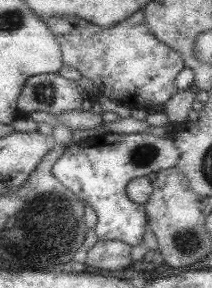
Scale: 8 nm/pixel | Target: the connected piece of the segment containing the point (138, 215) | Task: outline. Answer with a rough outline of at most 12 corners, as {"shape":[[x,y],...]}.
{"shape":[[111,133],[69,145],[52,174],[97,214],[99,240],[143,243],[126,186],[175,167],[174,139]]}

